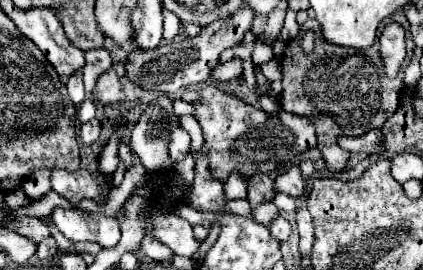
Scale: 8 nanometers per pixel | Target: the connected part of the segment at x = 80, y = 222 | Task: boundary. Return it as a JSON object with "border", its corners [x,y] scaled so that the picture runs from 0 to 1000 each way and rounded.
{"border":[[[135,767],[123,796],[125,822],[165,893],[222,893],[241,915],[274,915],[284,893],[279,811],[246,789]]]}

